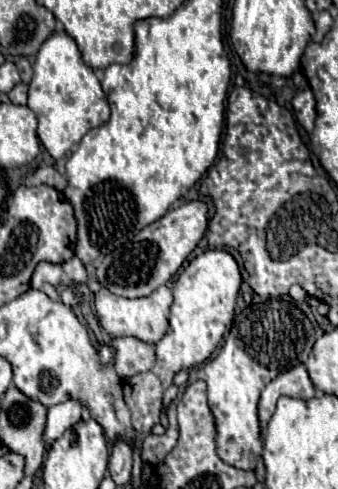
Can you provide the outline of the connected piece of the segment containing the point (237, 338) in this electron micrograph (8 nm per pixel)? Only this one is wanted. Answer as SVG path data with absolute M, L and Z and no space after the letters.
M272 298L250 304L236 314L232 330L220 352L196 368L194 378L202 378L208 384L208 402L218 430L218 454L226 464L240 470L256 468L262 456L256 410L260 392L272 378L278 376L282 366L294 368L304 364L312 352L314 340L314 326L308 316L292 300Z

